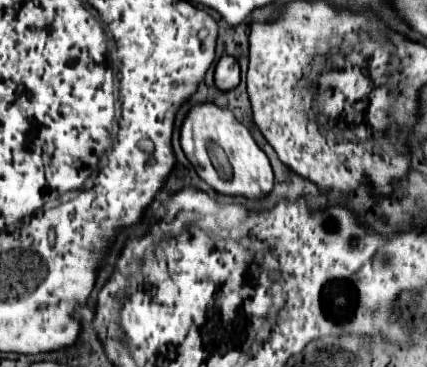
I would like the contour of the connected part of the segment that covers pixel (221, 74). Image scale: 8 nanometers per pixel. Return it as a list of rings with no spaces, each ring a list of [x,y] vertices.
[[[223,55],[219,59],[215,69],[215,85],[221,91],[231,91],[239,85],[239,63],[233,57]]]

